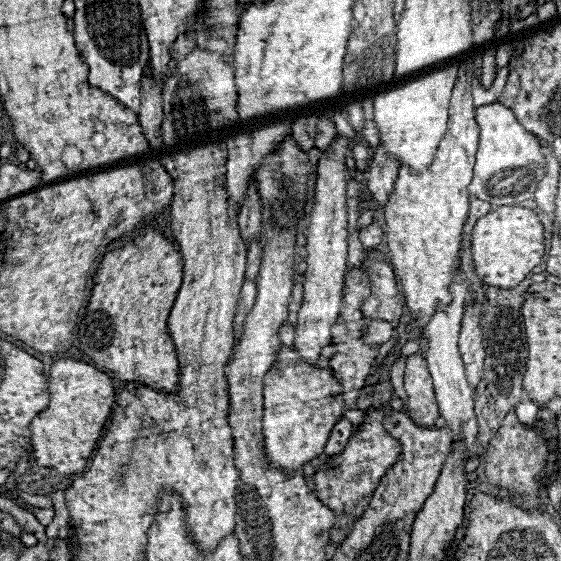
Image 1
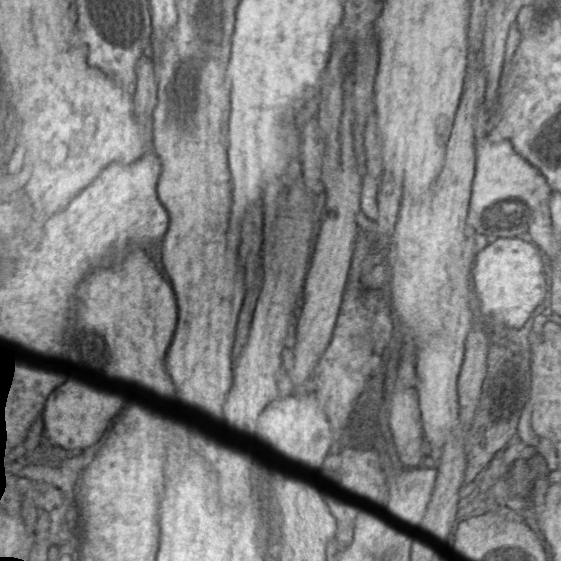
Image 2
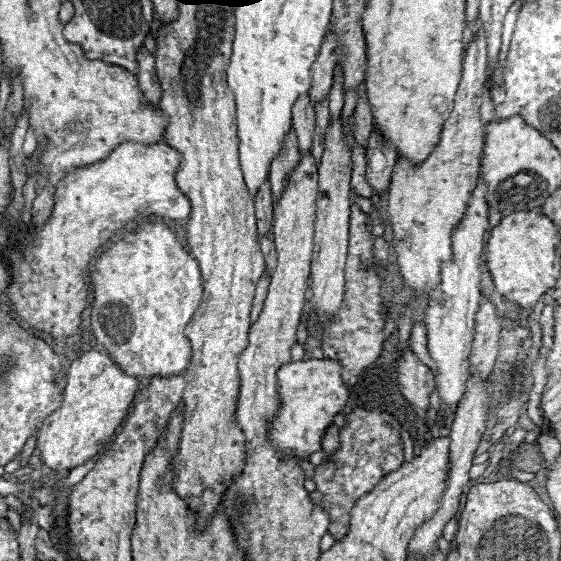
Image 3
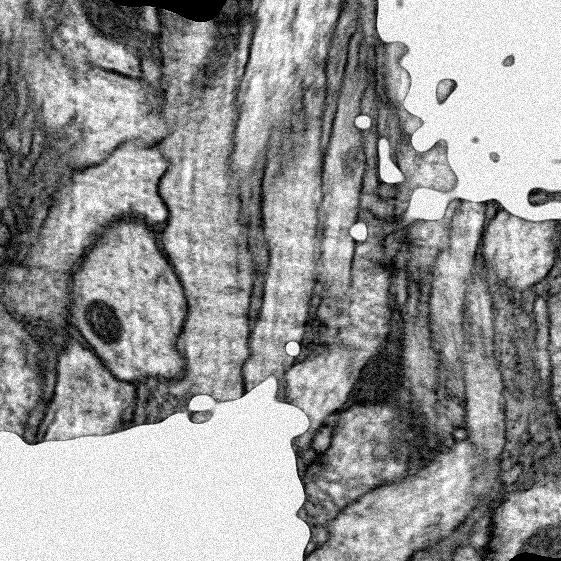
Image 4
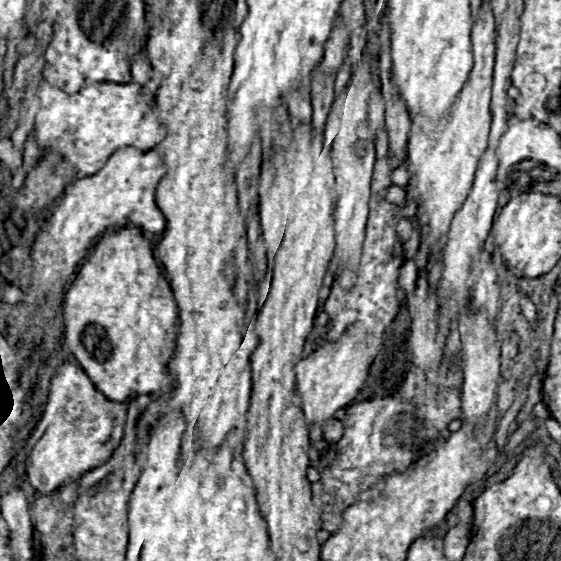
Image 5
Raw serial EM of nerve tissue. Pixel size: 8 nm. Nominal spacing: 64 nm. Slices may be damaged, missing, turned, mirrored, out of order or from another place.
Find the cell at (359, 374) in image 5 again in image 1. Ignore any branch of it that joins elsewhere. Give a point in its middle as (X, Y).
(305, 401)

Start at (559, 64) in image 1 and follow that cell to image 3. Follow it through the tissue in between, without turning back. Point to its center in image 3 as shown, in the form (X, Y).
(549, 77)

